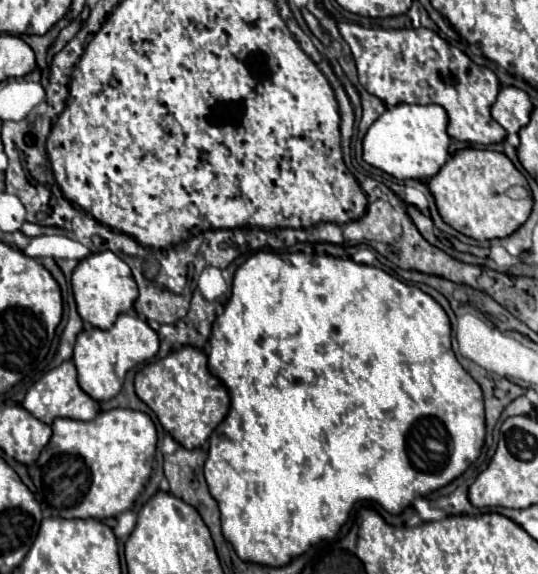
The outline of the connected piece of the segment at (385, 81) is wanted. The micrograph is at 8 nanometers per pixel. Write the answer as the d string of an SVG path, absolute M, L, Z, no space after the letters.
M337 23L339 33L349 43L357 71L359 71L359 83L375 97L379 97L387 107L395 107L399 103L409 105L425 105L435 103L441 105L447 111L447 133L451 139L477 143L477 145L493 145L505 139L505 129L493 121L489 109L495 103L495 97L499 93L499 81L495 73L487 67L475 65L463 51L449 45L445 39L441 39L435 31L419 27L419 29L367 29L357 23Z

